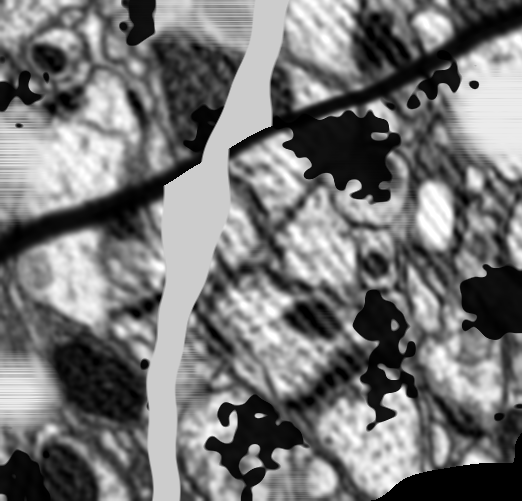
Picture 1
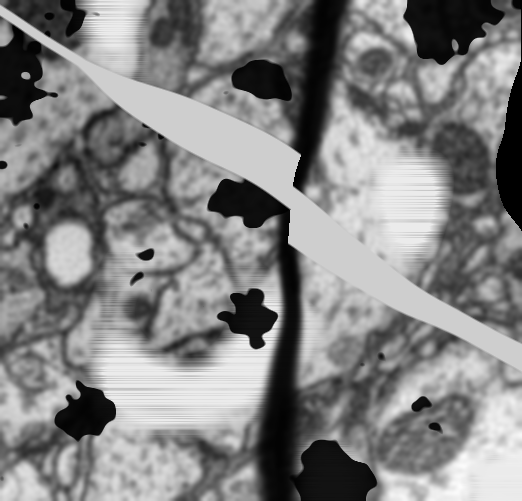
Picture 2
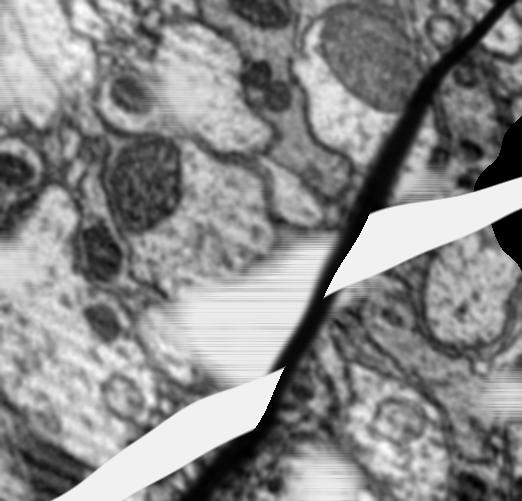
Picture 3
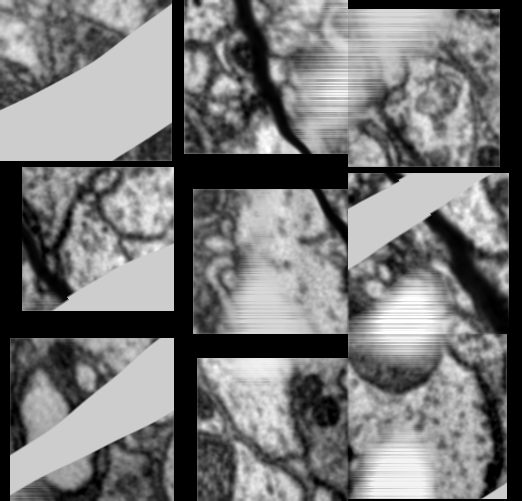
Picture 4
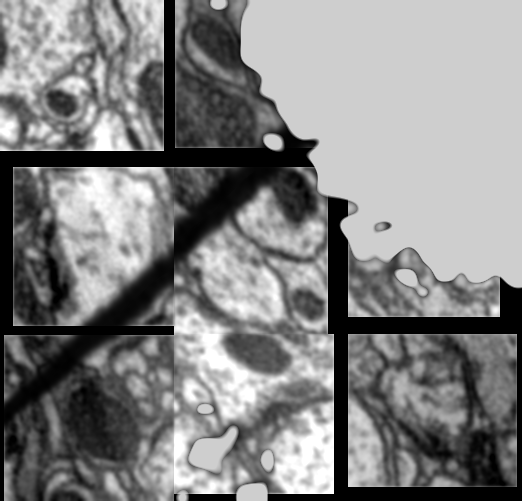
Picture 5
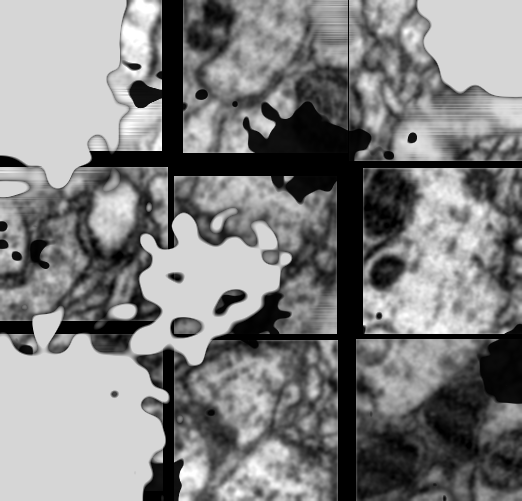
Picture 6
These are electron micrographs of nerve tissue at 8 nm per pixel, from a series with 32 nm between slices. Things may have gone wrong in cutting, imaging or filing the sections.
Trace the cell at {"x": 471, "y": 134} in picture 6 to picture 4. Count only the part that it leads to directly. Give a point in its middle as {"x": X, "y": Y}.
{"x": 224, "y": 86}

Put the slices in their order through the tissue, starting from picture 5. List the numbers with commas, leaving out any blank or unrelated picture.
5, 1, 2, 4, 3, 6

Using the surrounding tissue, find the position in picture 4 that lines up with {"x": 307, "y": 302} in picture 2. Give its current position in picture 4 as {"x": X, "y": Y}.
{"x": 336, "y": 309}

